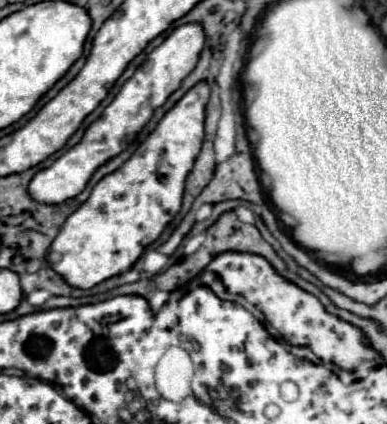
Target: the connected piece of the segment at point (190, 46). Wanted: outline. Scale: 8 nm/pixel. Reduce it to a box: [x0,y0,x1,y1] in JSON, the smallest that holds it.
[27,24,205,204]

